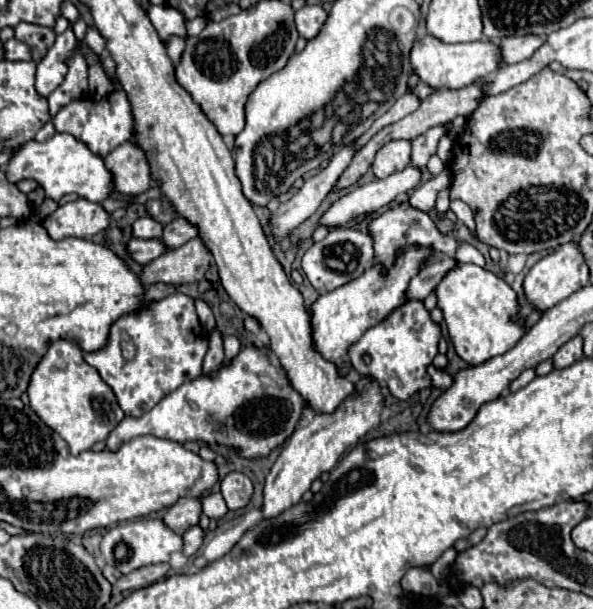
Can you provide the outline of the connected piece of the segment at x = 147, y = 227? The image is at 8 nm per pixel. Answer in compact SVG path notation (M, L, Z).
M152 217L138 219L134 223L134 237L140 237L140 239L160 239L162 237L162 225L156 219L152 219Z

